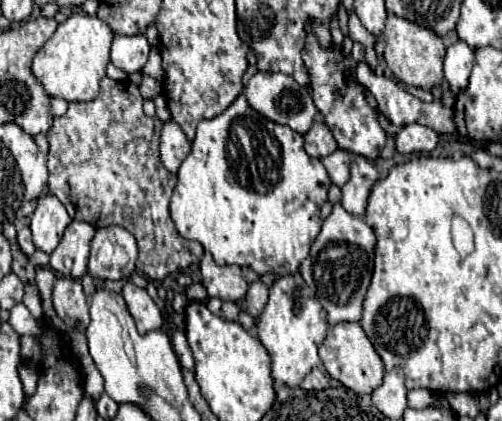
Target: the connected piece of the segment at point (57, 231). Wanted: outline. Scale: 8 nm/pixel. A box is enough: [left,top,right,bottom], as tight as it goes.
[31,196,71,254]

